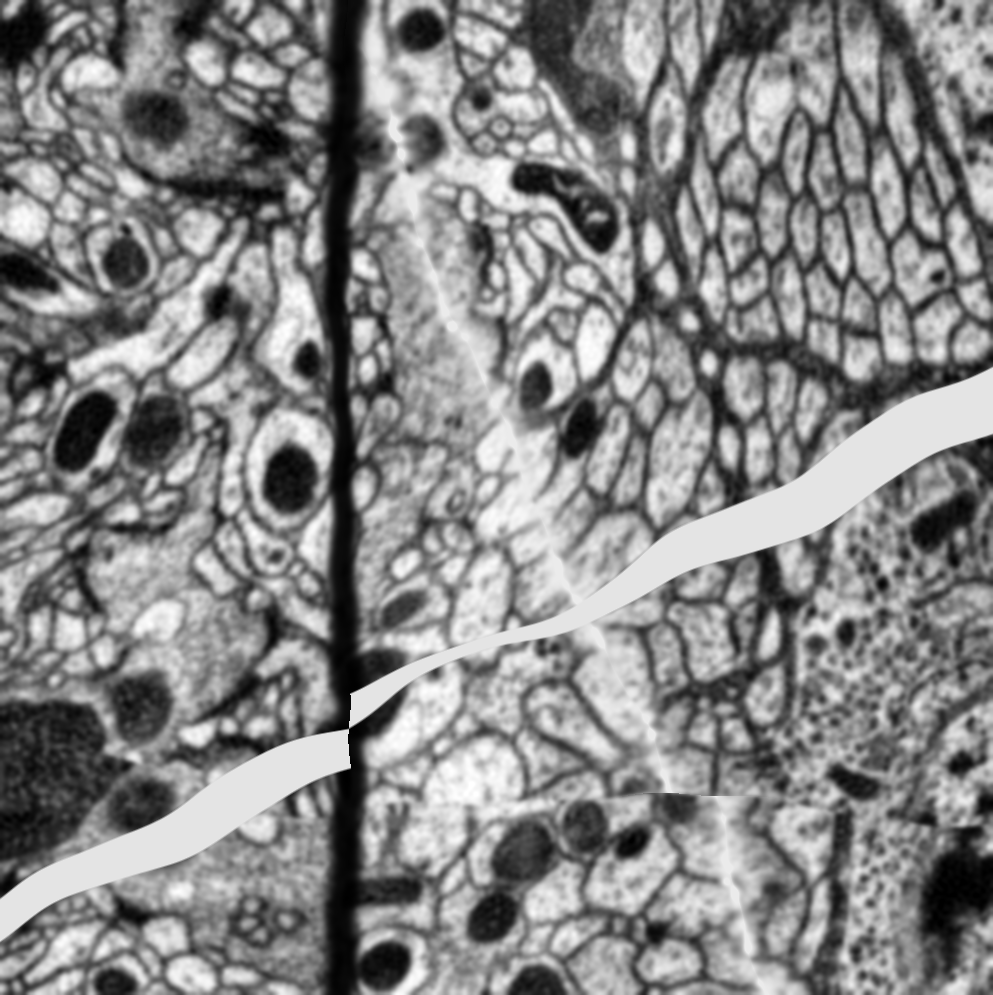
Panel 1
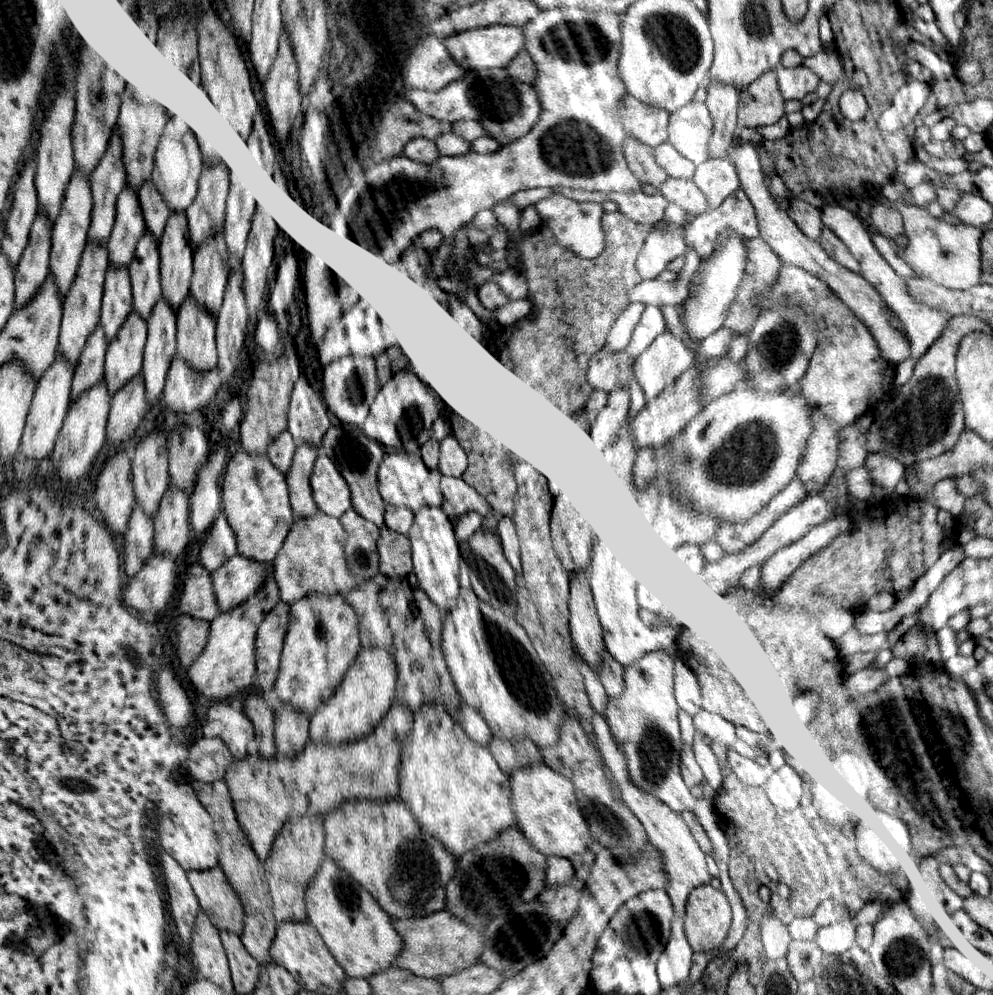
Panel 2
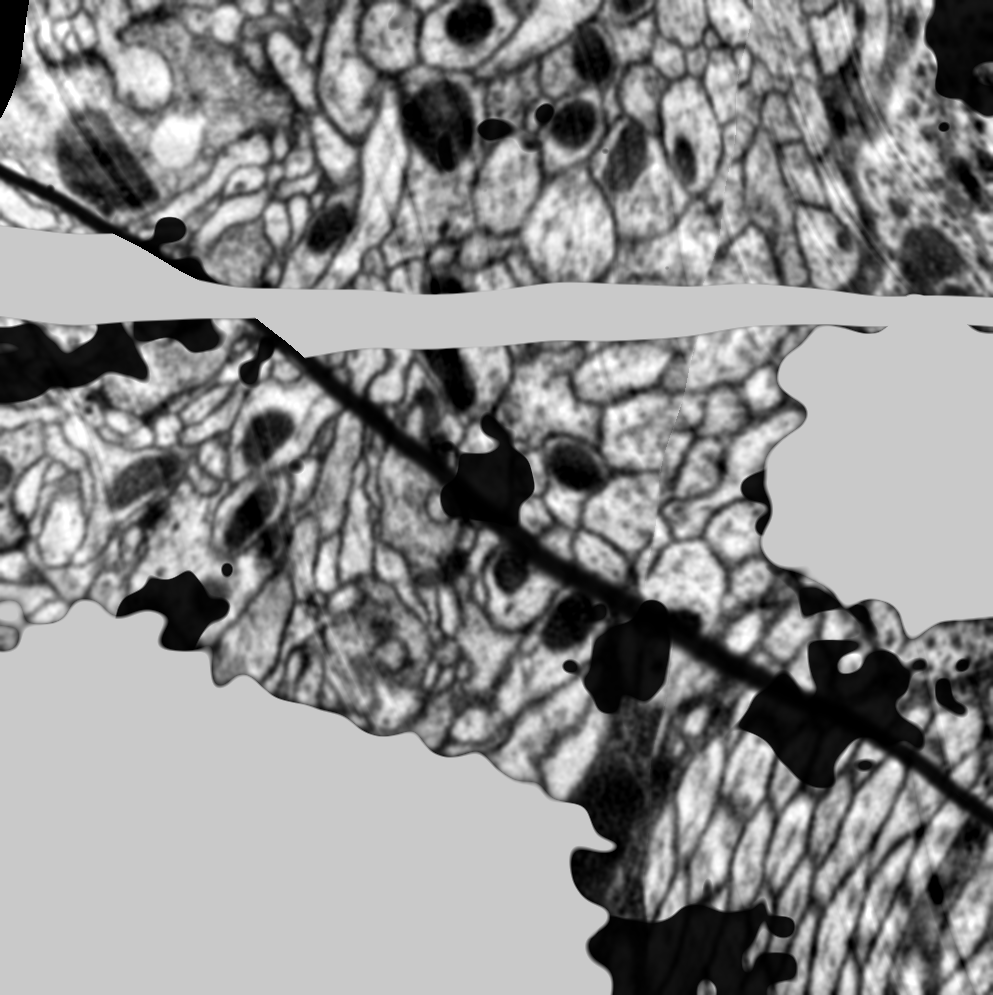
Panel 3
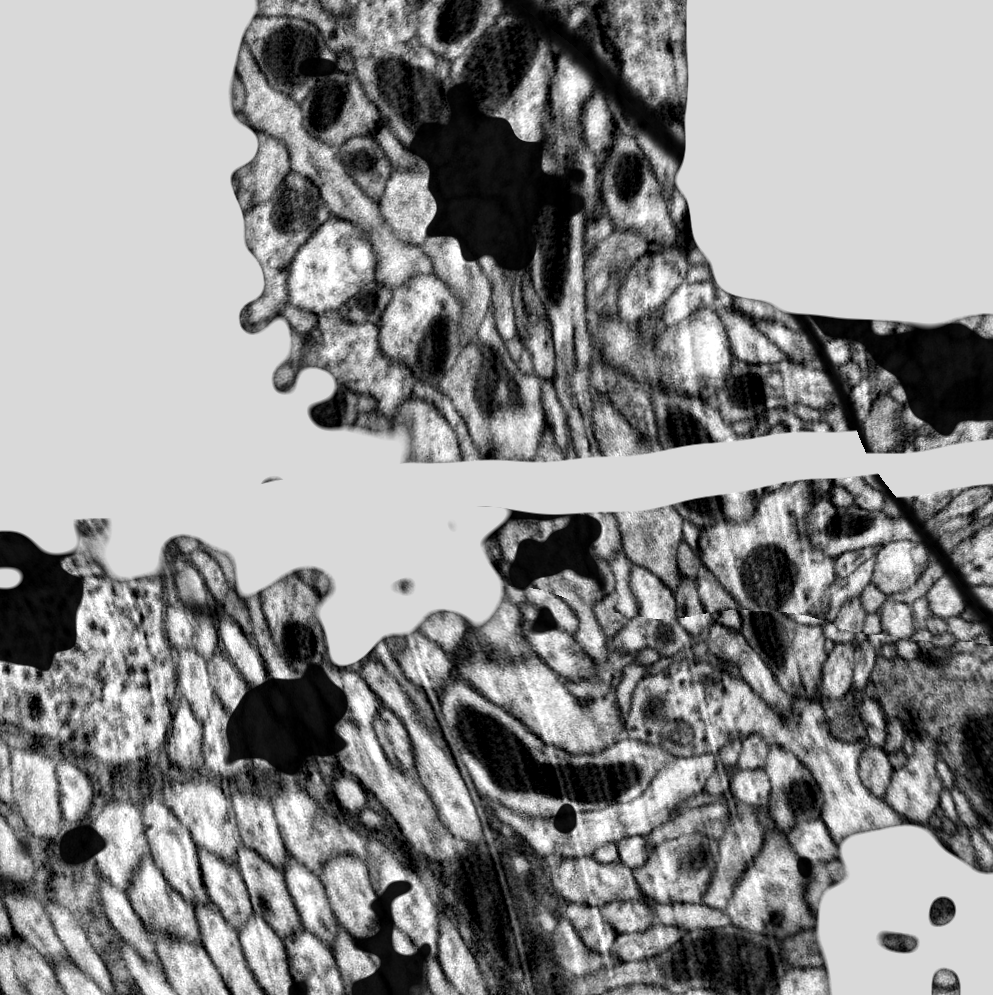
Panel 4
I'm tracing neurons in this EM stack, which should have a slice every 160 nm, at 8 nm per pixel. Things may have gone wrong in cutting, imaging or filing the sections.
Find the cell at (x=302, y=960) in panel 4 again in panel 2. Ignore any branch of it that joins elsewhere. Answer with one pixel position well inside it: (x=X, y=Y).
(x=143, y=271)

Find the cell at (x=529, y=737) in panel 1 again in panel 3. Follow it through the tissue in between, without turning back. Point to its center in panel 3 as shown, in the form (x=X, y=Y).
(x=724, y=344)

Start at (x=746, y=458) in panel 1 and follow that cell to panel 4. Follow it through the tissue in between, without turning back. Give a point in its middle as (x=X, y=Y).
(x=227, y=685)

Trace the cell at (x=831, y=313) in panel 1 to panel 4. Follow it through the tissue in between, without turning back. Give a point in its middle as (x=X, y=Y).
(x=264, y=885)

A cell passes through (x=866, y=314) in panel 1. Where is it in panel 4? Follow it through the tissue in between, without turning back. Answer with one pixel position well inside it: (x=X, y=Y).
(x=225, y=890)

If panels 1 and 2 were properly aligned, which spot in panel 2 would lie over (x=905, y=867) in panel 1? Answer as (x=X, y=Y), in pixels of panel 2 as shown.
(x=113, y=853)

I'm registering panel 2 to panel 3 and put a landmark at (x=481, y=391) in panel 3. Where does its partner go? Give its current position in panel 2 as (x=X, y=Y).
(x=453, y=612)

